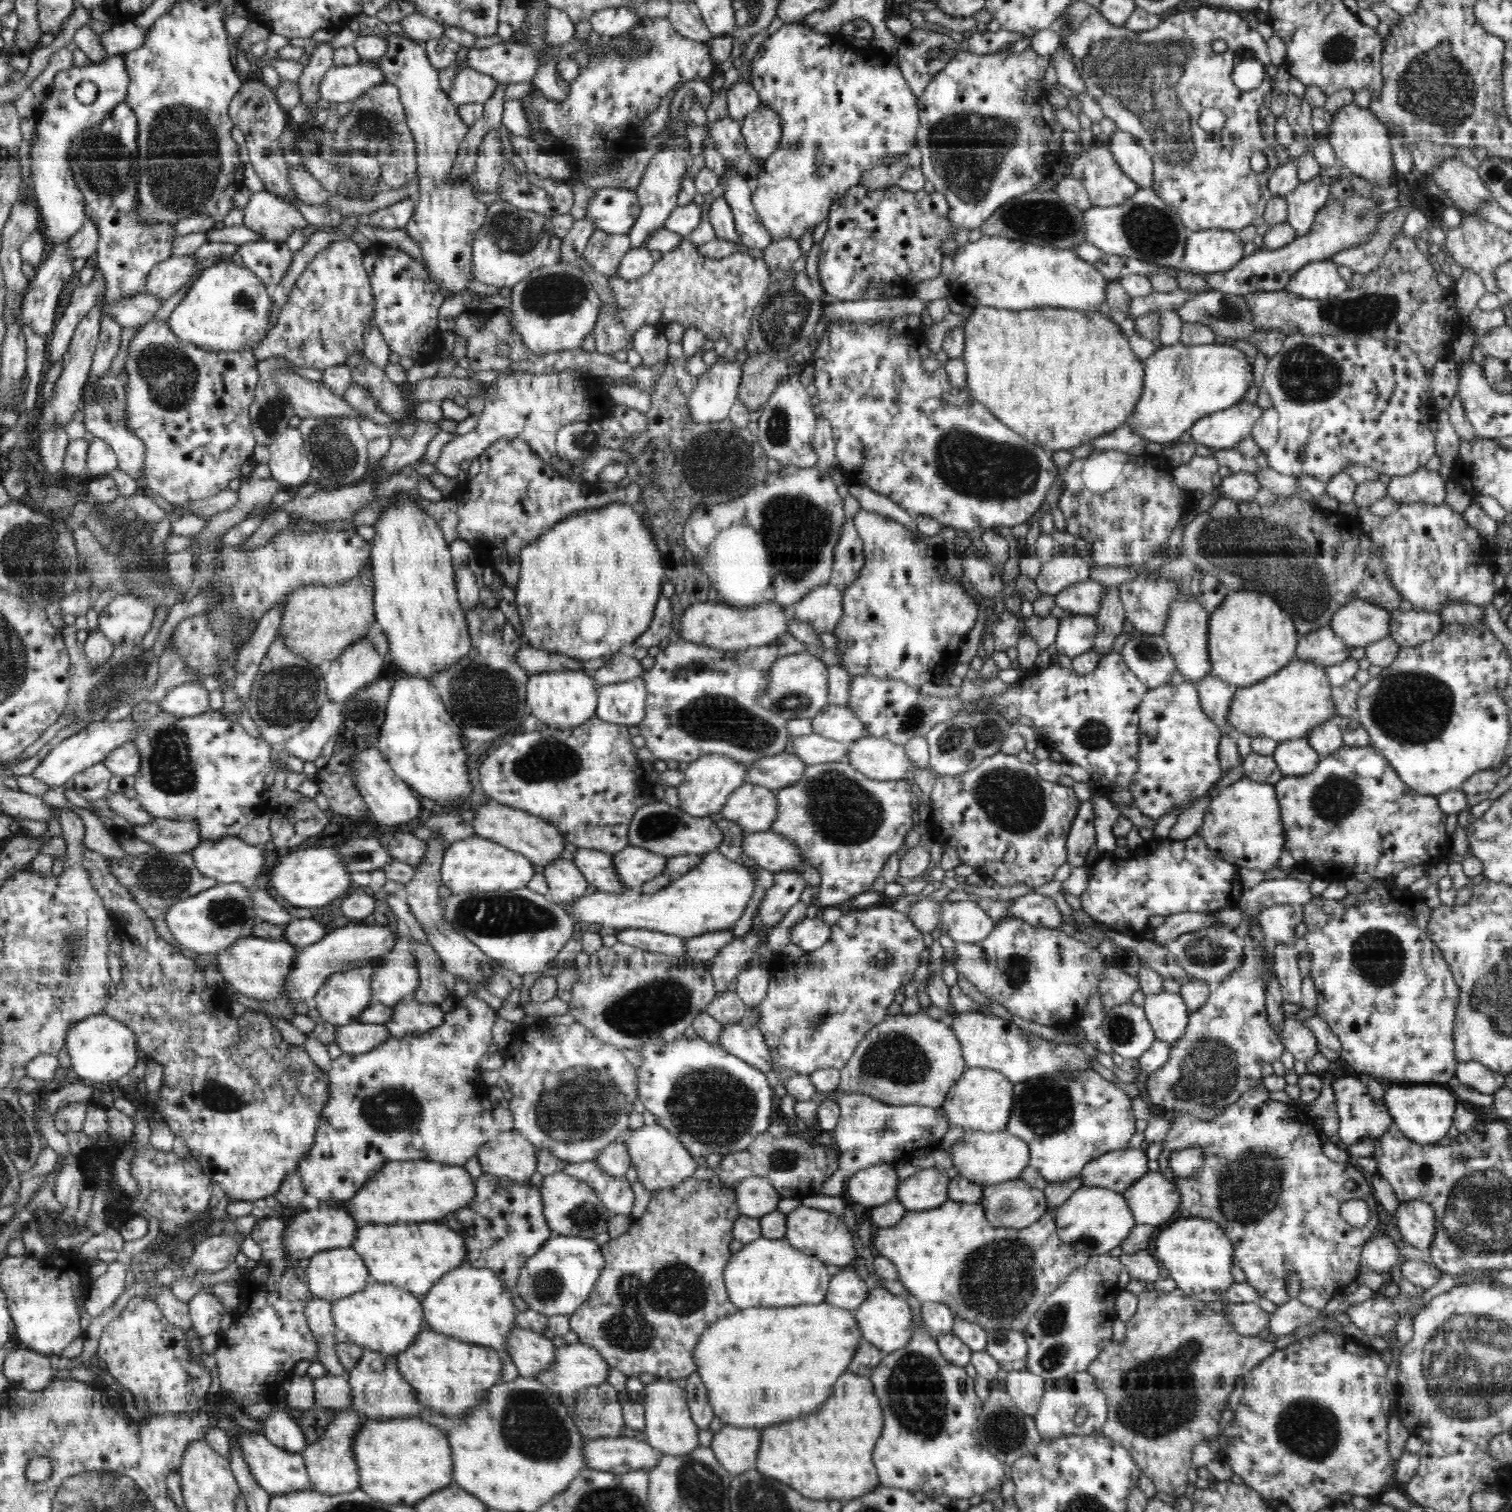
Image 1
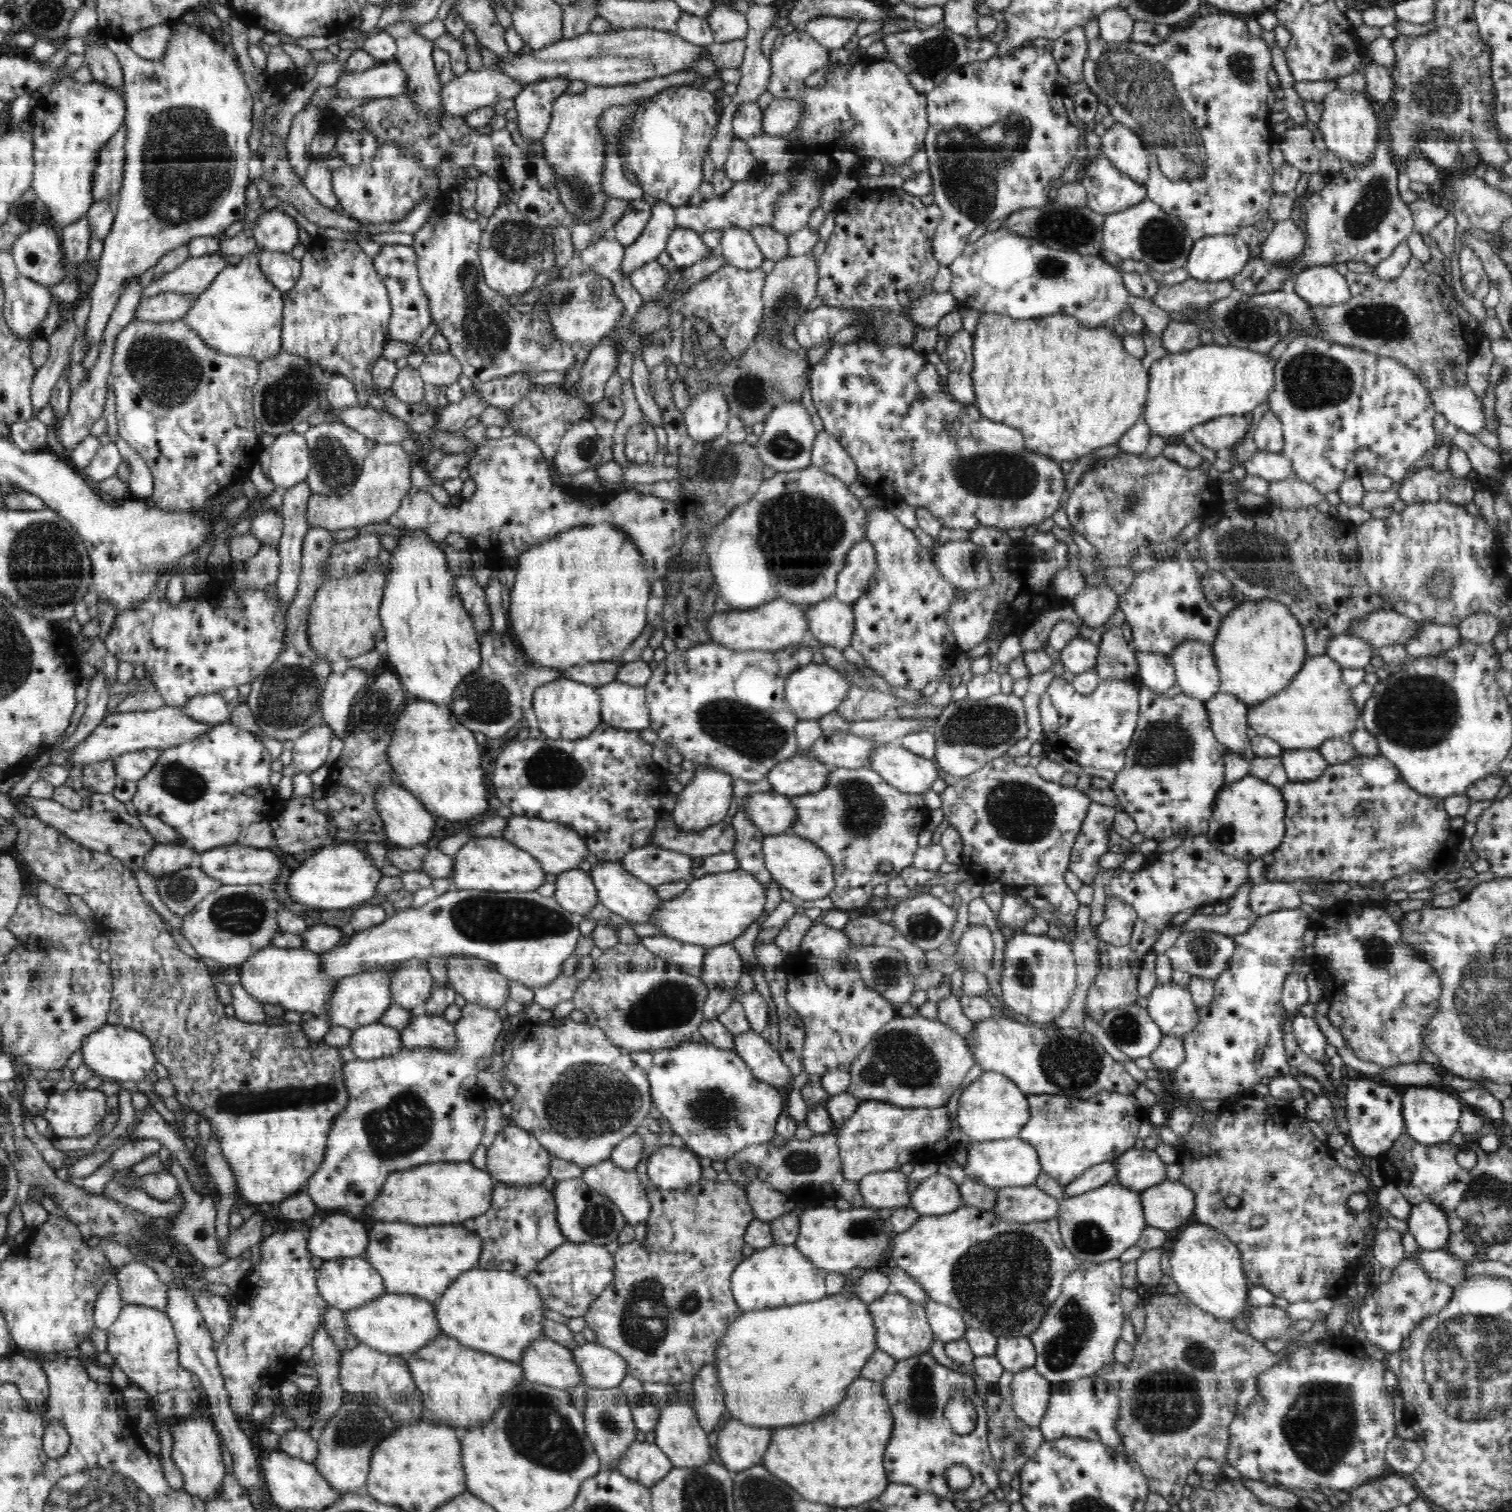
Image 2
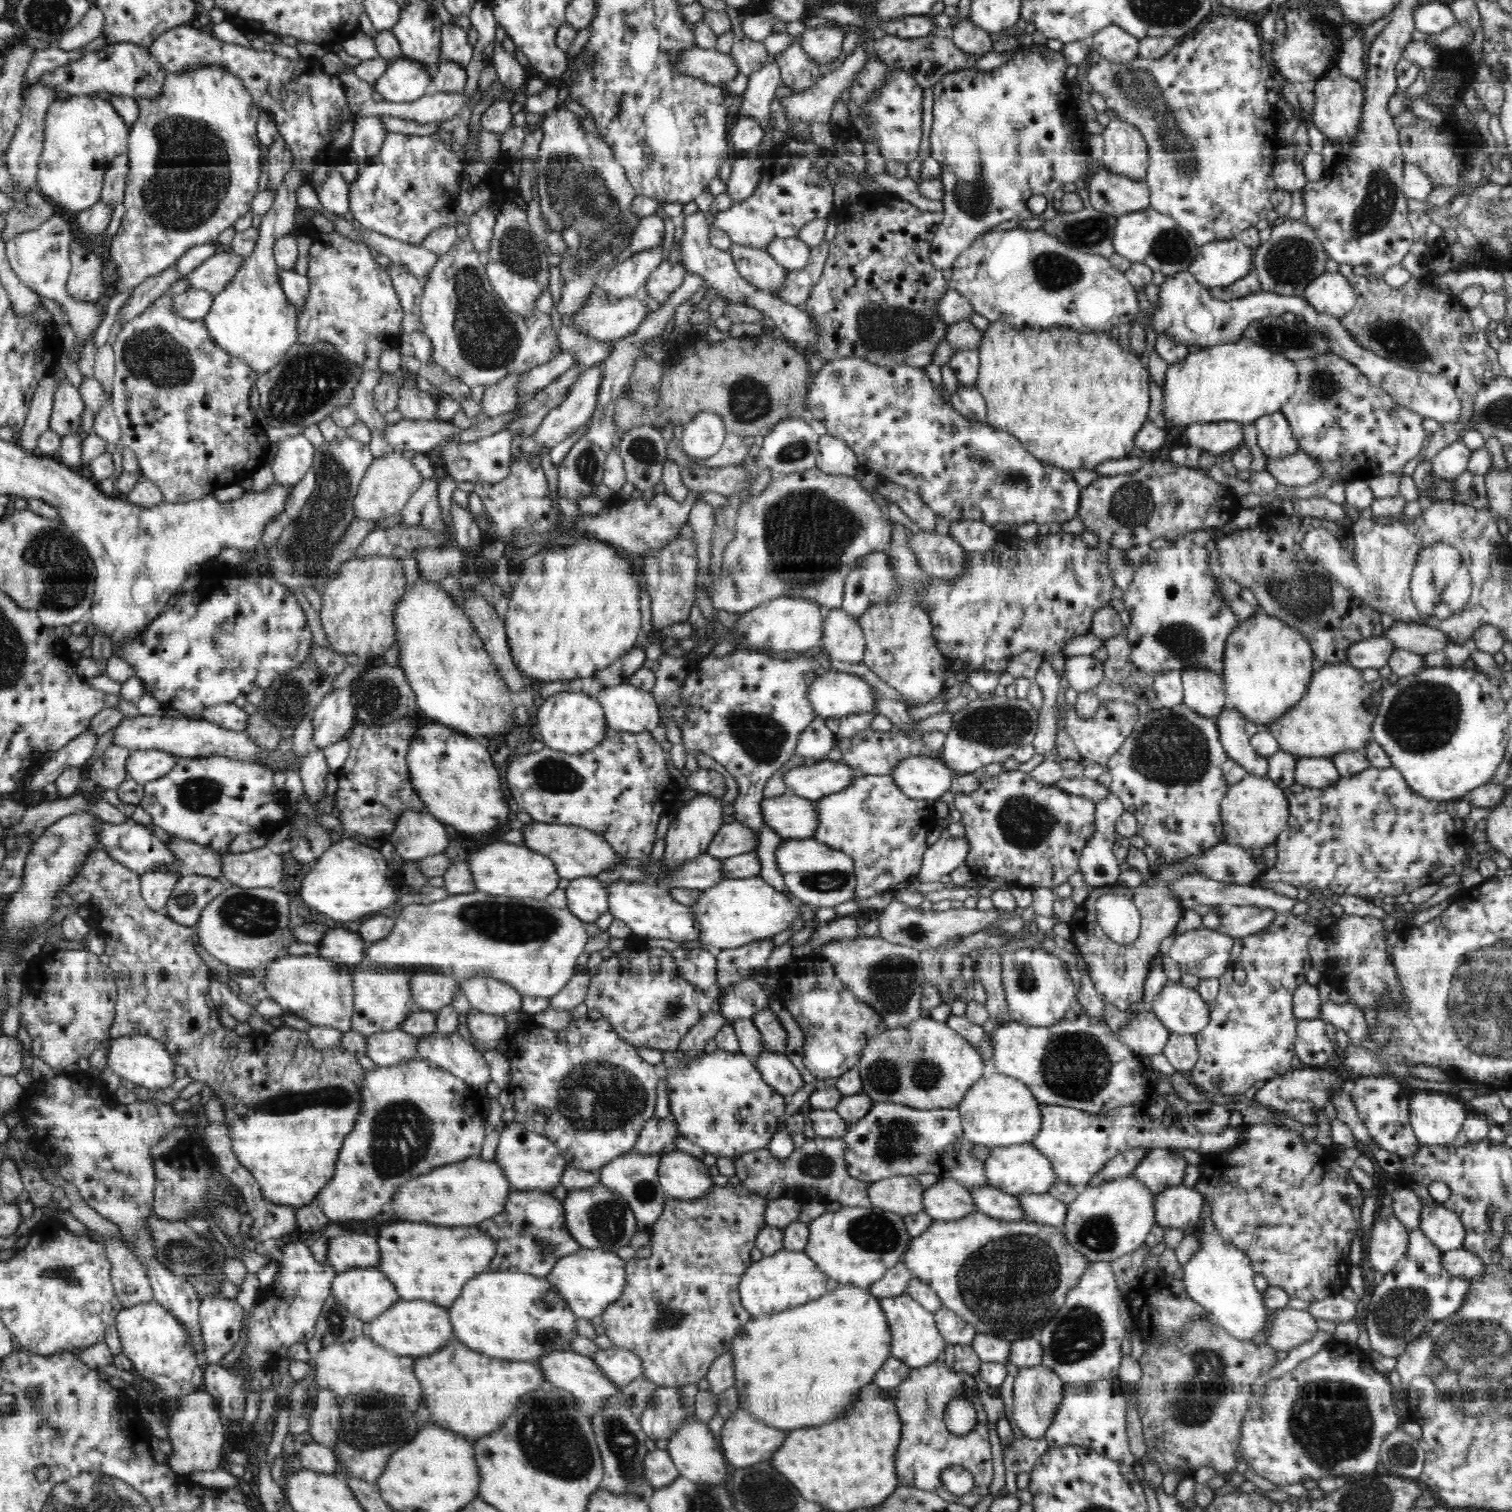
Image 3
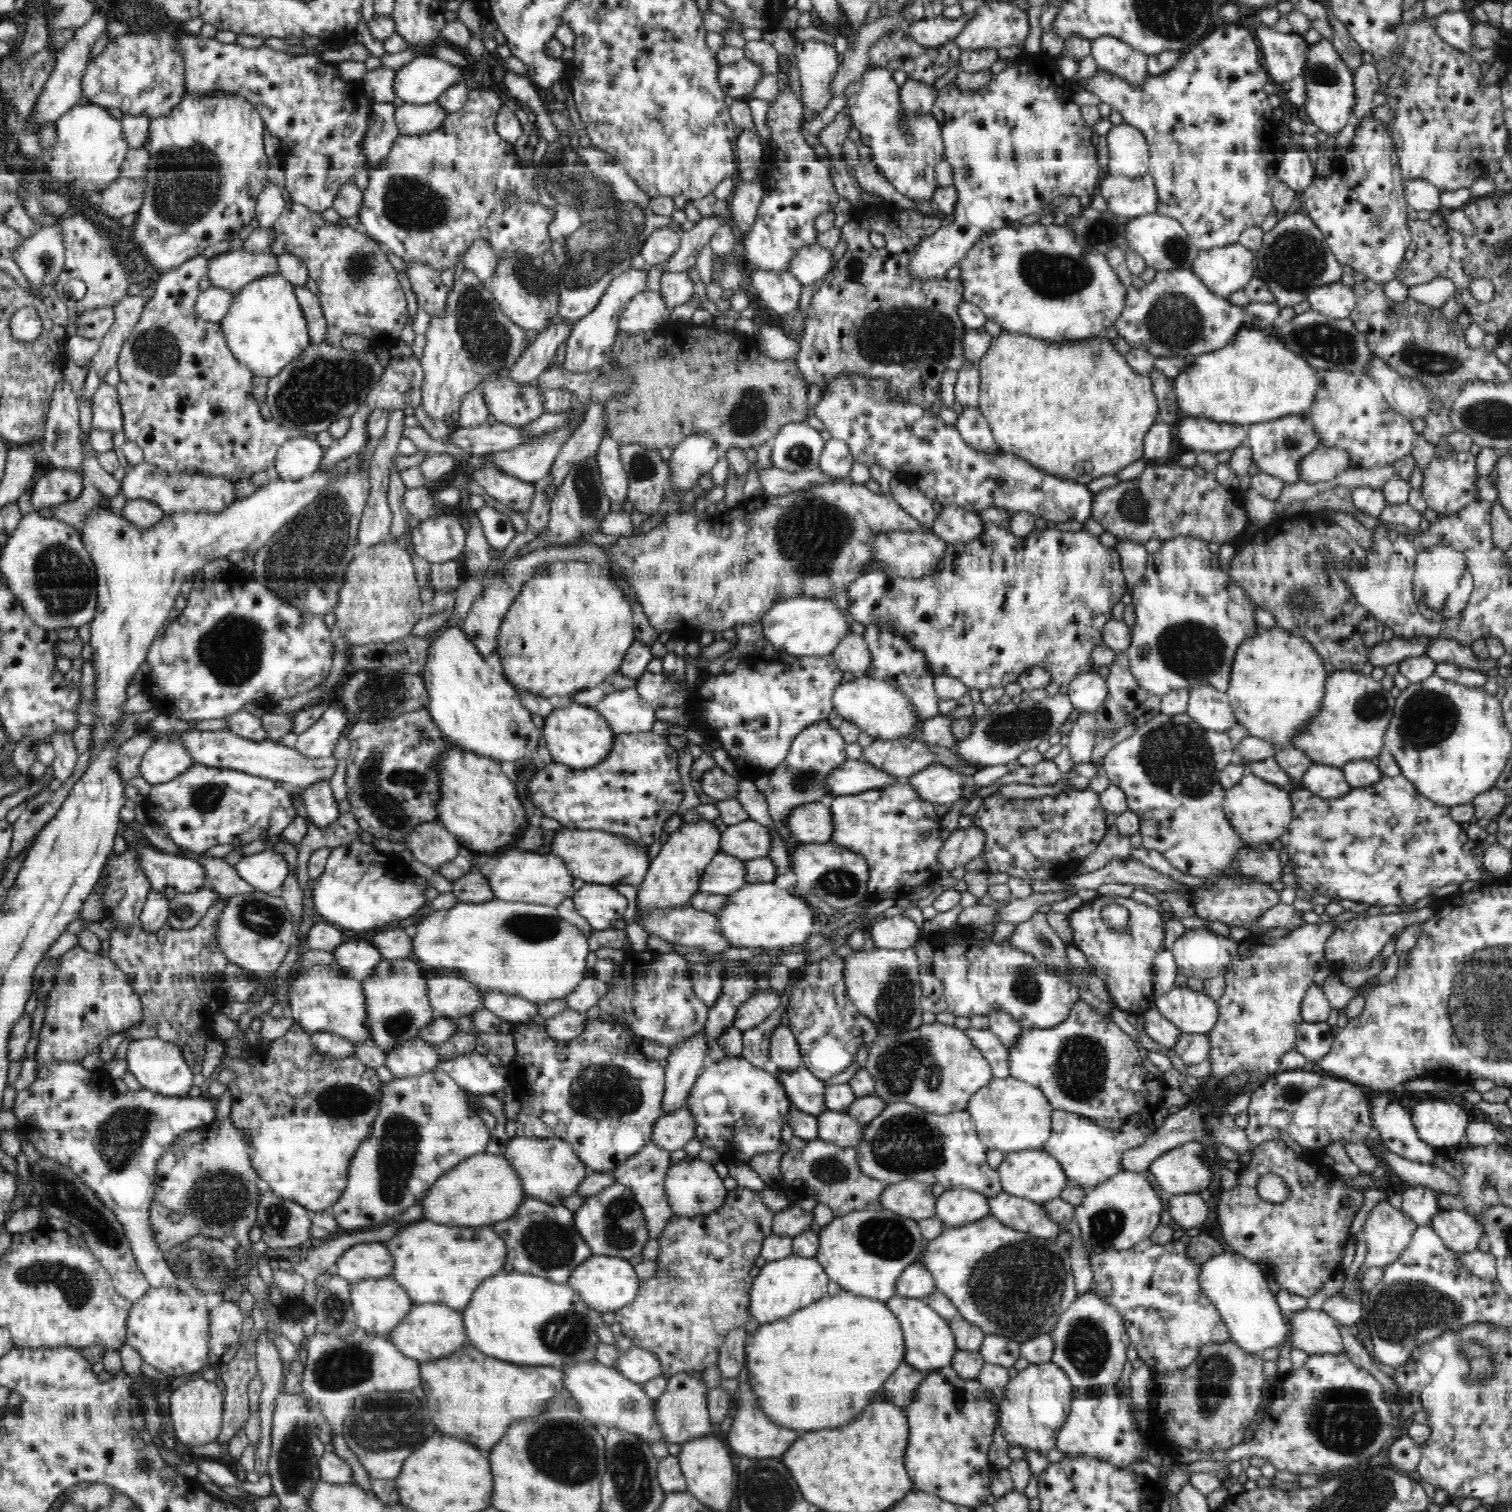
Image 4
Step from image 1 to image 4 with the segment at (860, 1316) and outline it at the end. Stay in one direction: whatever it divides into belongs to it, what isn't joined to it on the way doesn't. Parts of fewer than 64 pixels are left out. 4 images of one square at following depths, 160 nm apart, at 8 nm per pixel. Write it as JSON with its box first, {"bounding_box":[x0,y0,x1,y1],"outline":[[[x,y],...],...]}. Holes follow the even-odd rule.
{"bounding_box":[885,1294,958,1372],"outline":[[[894,1294],[885,1303],[900,1321],[904,1335],[906,1363],[923,1372],[951,1366],[953,1354],[958,1348],[949,1324],[943,1316],[930,1308],[924,1299]]]}

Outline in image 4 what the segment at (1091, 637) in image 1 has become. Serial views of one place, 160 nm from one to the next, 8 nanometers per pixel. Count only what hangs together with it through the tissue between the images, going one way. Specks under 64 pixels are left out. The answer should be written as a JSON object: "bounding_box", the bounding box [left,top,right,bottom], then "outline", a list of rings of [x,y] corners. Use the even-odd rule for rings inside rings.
{"bounding_box":[1067,669,1108,714],"outline":[[[1097,669],[1082,672],[1070,682],[1067,695],[1080,714],[1097,713],[1108,696],[1107,680],[1100,676]]]}

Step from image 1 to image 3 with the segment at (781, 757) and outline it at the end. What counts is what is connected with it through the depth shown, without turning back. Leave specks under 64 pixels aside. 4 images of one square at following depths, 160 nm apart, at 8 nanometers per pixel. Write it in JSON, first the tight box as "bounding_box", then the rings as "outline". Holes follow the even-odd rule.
{"bounding_box":[782,759,857,801],"outline":[[[823,759],[790,768],[782,776],[782,782],[790,794],[817,801],[848,788],[857,774],[848,764]]]}

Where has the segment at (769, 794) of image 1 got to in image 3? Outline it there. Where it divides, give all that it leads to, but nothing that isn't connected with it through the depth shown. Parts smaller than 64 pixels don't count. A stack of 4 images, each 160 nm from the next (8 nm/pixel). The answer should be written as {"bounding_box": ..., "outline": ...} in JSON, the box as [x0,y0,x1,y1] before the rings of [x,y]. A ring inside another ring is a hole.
{"bounding_box":[761,792,818,840],"outline":[[[786,792],[761,802],[763,822],[778,835],[779,840],[810,839],[818,824],[815,801]]]}

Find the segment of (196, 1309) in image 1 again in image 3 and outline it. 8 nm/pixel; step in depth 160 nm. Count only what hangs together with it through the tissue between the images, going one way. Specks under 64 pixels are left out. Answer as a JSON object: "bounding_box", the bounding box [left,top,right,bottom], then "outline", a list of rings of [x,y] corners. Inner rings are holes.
{"bounding_box":[198,1295,244,1362],"outline":[[[208,1295],[201,1300],[198,1315],[206,1360],[219,1362],[240,1340],[244,1308],[234,1299]]]}

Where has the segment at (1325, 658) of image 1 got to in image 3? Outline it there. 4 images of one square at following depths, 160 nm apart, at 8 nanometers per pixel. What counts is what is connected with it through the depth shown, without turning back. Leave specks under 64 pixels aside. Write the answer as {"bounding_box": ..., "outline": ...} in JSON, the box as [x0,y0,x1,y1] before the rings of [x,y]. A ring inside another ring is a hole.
{"bounding_box":[1346,635,1396,671],"outline":[[[1383,635],[1378,638],[1363,639],[1348,648],[1346,665],[1360,671],[1365,669],[1380,669],[1390,660],[1396,646],[1392,645]]]}

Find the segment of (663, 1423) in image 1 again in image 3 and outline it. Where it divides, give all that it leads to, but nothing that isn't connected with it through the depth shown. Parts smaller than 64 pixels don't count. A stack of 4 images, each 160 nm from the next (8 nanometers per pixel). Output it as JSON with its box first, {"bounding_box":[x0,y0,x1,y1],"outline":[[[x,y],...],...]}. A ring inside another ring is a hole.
{"bounding_box":[667,1417,730,1484],"outline":[[[690,1417],[676,1429],[675,1433],[672,1433],[667,1441],[667,1451],[682,1477],[694,1483],[725,1484],[730,1465],[723,1455],[720,1444],[712,1435],[708,1423],[703,1423],[696,1417]]]}

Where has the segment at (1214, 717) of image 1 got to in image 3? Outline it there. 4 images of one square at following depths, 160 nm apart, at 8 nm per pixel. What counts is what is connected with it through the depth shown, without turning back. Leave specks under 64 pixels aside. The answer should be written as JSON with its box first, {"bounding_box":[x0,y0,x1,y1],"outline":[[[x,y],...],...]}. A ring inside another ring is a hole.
{"bounding_box":[1214,708,1268,777],"outline":[[[1224,708],[1214,721],[1219,732],[1219,742],[1229,758],[1240,763],[1249,774],[1258,777],[1268,776],[1267,757],[1256,754],[1246,733],[1247,720],[1236,709]]]}

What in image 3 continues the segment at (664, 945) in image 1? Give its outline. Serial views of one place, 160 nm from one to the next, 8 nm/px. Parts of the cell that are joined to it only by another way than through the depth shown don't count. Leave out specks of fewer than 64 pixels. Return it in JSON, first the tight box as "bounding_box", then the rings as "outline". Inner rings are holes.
{"bounding_box":[671,949,717,994],"outline":[[[683,949],[671,952],[679,975],[697,989],[709,994],[717,982],[717,957],[706,949]]]}

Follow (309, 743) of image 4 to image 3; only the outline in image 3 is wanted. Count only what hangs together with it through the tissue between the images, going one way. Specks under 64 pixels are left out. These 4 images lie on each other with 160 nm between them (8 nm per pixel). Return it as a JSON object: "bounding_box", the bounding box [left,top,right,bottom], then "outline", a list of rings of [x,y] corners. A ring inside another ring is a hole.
{"bounding_box":[312,685,355,750],"outline":[[[350,685],[336,688],[322,697],[320,705],[312,715],[314,747],[323,750],[346,738],[355,726],[353,694]]]}

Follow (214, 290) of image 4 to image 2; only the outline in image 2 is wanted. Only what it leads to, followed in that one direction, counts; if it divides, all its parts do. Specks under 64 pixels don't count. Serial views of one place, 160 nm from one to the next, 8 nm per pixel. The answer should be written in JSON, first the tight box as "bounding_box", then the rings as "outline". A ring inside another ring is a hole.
{"bounding_box":[135,292,195,322],"outline":[[[165,292],[141,300],[135,320],[166,322],[182,320],[194,304],[195,295]]]}

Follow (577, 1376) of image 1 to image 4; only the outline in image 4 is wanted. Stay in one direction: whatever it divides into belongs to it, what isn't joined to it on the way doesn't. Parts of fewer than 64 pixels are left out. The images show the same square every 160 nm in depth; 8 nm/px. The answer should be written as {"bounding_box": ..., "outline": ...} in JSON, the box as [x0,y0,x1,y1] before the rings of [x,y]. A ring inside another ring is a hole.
{"bounding_box":[615,1345,661,1383],"outline":[[[632,1345],[616,1357],[615,1368],[635,1383],[643,1383],[661,1376],[661,1364],[655,1354]]]}

